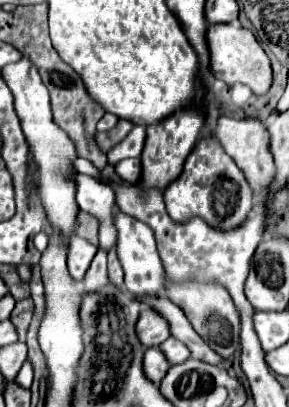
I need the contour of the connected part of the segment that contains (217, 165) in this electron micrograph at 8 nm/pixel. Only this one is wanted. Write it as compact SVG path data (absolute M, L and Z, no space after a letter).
M214 137L200 139L194 151L188 155L182 175L170 183L164 191L164 203L168 207L168 215L178 223L186 223L192 217L204 219L208 225L218 227L222 231L230 231L244 223L252 209L252 189L244 179L240 167L220 149L220 143Z

